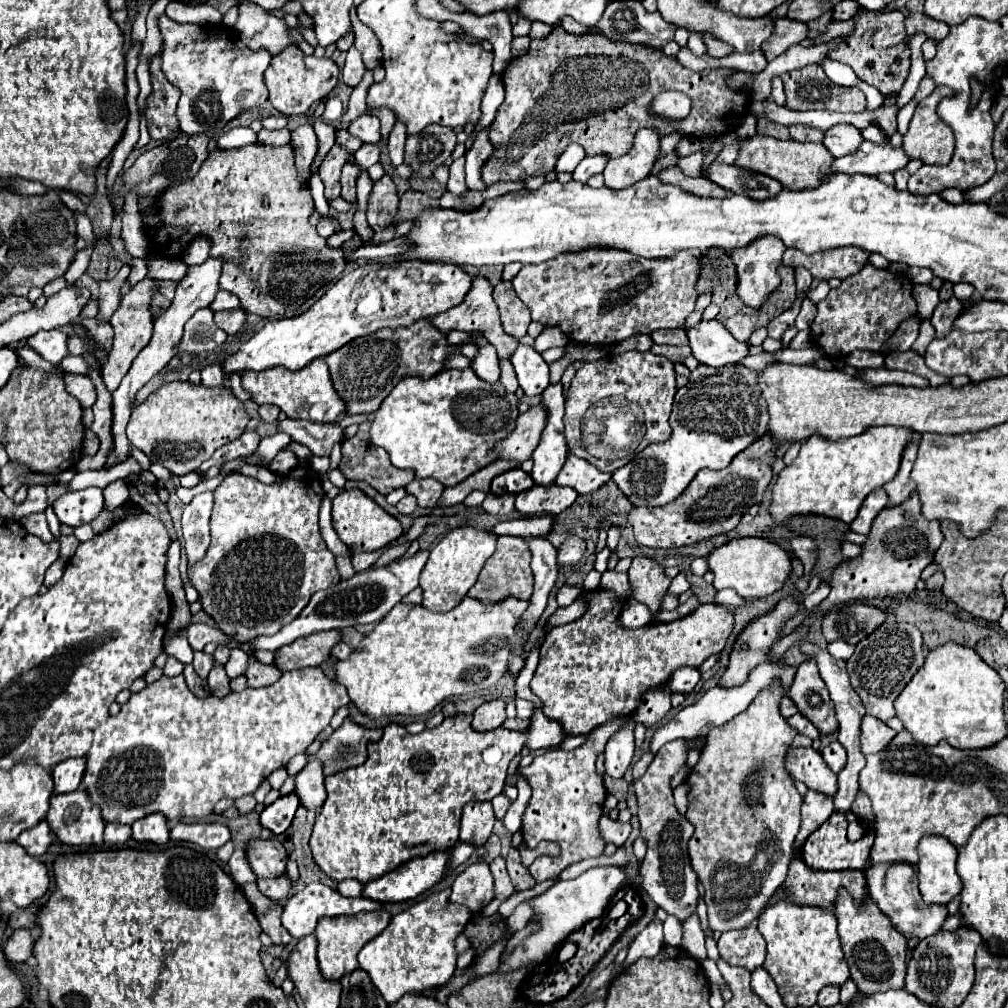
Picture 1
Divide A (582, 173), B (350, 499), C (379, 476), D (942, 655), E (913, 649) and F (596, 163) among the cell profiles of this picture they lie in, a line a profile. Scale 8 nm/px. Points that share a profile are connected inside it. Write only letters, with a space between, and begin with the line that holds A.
A F
B
C
D
E

